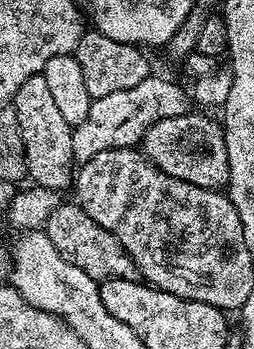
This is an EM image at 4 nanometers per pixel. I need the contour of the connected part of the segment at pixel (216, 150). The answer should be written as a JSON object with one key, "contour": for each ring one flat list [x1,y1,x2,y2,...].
{"contour":[[189,110,182,116,162,118,162,122,156,122,150,126,150,130,146,130,142,141,144,156,154,166,182,182,203,188,223,189,230,174,224,125,219,119,211,120,208,116,211,115,200,110]]}

